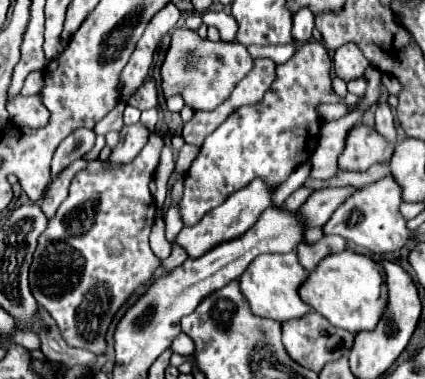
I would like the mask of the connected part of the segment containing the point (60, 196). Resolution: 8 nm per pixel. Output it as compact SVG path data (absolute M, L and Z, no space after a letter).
M77 159L75 163L71 163L67 169L63 169L63 173L57 177L57 181L53 181L53 185L49 187L47 195L45 195L45 201L41 205L41 211L47 215L47 219L51 219L57 211L57 207L65 201L67 197L67 189L69 189L69 183L71 179L87 167L87 161L85 159Z

